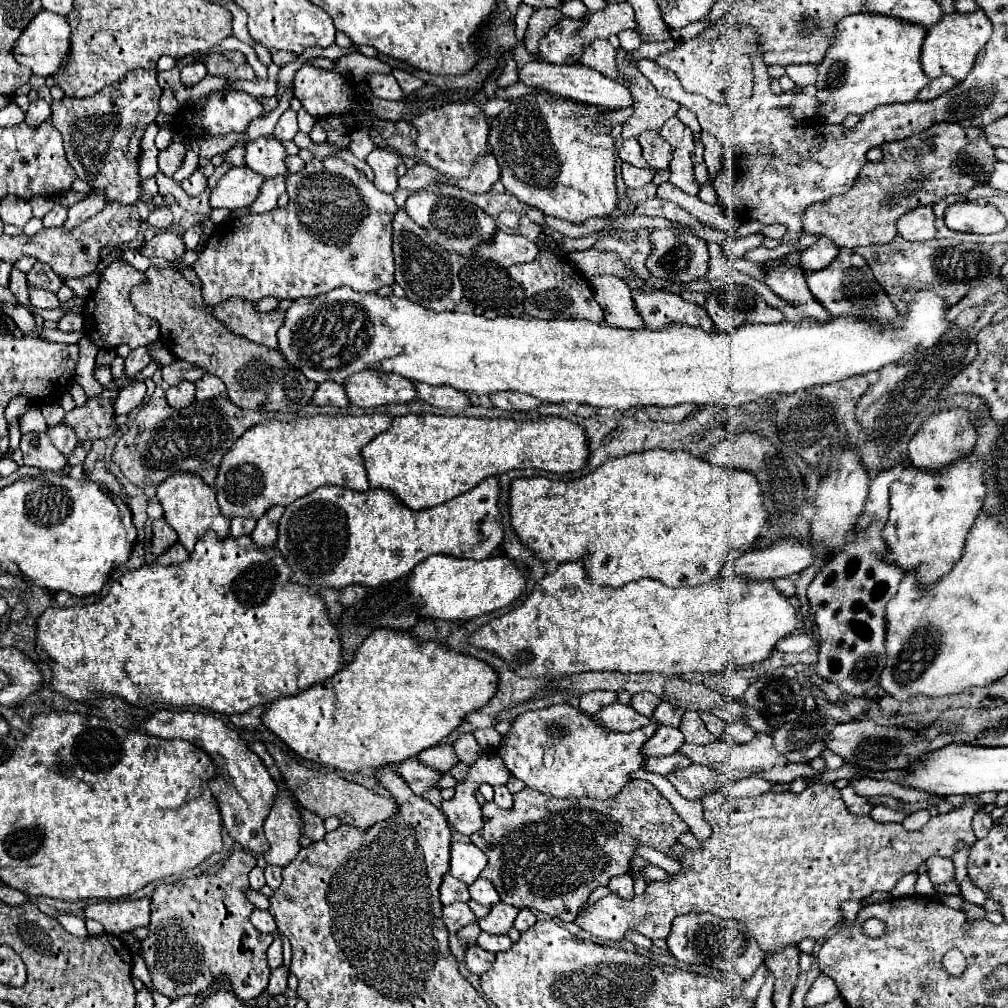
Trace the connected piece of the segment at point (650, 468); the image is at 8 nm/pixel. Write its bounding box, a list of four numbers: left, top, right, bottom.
[510,450,768,588]

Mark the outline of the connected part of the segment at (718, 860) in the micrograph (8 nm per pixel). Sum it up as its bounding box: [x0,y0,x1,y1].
[576,780,984,954]

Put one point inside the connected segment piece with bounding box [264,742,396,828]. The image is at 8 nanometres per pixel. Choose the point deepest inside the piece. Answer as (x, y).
(328, 794)

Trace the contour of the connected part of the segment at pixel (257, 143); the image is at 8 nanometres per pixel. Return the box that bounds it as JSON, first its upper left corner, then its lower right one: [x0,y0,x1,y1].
[246,138,286,178]

